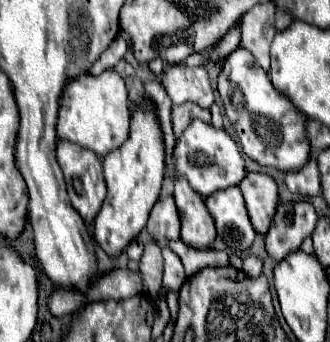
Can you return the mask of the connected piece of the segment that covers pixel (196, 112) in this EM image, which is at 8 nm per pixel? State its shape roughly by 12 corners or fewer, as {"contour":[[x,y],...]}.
{"contour":[[186,102],[172,106],[176,138],[194,118],[210,122],[210,110]]}

